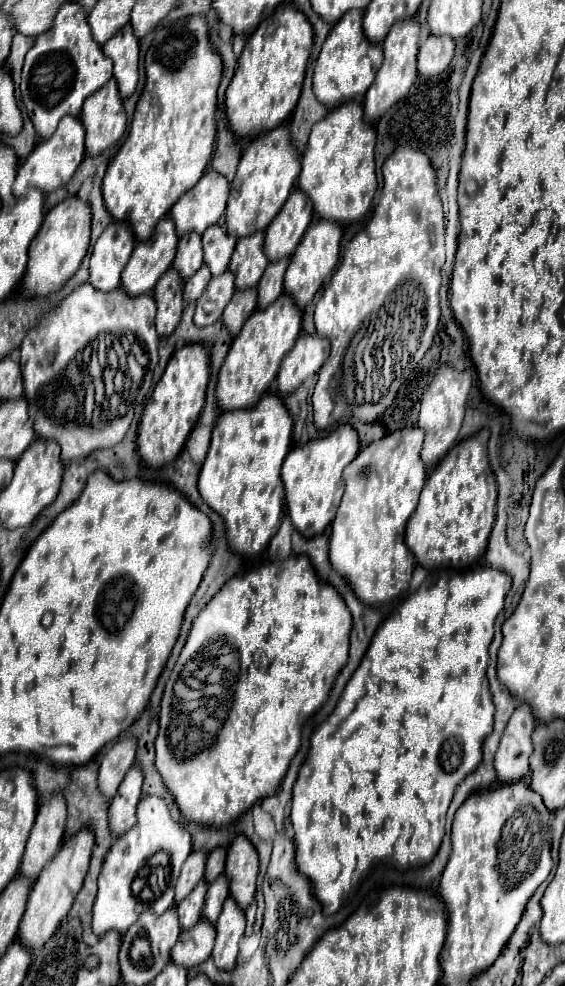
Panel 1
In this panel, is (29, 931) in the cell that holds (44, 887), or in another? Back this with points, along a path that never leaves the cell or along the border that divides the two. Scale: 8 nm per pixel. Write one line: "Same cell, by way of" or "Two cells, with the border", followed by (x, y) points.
Same cell, by way of (45, 909)

